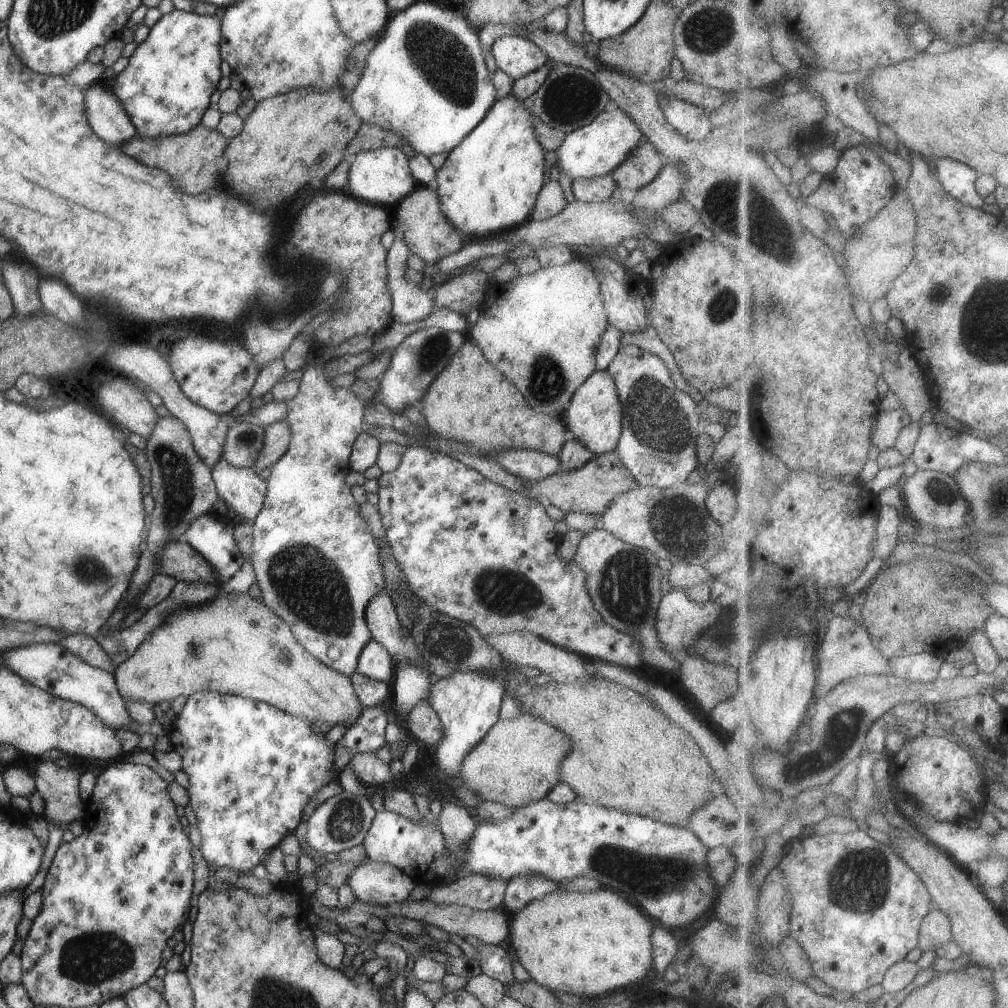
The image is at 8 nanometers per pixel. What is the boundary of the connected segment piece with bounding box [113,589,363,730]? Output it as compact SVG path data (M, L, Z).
M220 589L218 596L208 604L195 607L184 605L173 610L172 614L158 628L155 628L152 634L142 644L139 644L136 652L128 660L118 664L118 668L113 675L115 676L118 690L125 702L142 701L150 703L152 706L160 704L163 700L171 702L171 700L175 700L178 696L189 697L198 691L216 691L225 695L240 695L250 700L267 702L287 712L289 715L305 718L325 730L340 723L351 726L363 711L363 706L356 696L349 676L344 676L341 672L330 668L328 665L320 662L316 657L313 657L297 641L289 624L285 623L262 599L254 599L249 593L226 594L226 592L222 592Z

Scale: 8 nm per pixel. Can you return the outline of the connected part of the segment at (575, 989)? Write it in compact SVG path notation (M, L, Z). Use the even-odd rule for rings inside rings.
M601 886L590 894L584 894L580 912L576 910L576 898L577 892L567 892L561 887L542 900L533 900L515 912L510 924L512 944L518 961L531 979L546 988L574 994L592 1004L600 997L624 991L626 986L650 978L653 969L650 936L656 923L640 907L624 898L624 894L608 887Z

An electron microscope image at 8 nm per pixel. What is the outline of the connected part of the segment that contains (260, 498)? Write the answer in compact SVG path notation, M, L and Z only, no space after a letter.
M221 458L211 466L211 475L219 498L252 524L267 495L267 481L260 478L260 472L254 467L235 467Z

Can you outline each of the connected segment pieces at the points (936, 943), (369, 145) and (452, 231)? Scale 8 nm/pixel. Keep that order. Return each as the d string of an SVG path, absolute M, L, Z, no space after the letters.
M936 906L924 921L920 948L924 952L937 951L944 944L954 939L955 934L951 916L939 906Z
M362 123L355 137L347 144L344 155L352 158L359 152L375 151L384 147L401 148L406 144L400 137L378 125Z
M424 185L416 188L405 196L396 208L394 222L402 225L405 243L408 245L411 253L416 254L426 263L423 281L419 284L422 291L433 290L432 277L434 272L438 271L437 264L445 256L458 252L468 241L469 237L465 232L453 227L452 223L445 217L441 209L439 194L436 189L428 188Z

